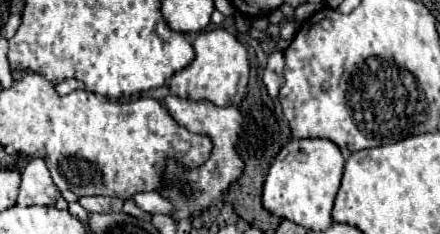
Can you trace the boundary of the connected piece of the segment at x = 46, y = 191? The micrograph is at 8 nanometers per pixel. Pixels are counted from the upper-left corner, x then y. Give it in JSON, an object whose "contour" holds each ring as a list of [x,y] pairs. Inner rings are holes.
{"contour":[[[32,159],[22,171],[18,205],[54,205],[60,197],[58,187],[54,185],[50,171],[42,159]]]}

